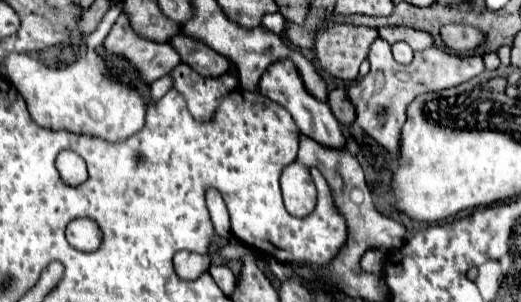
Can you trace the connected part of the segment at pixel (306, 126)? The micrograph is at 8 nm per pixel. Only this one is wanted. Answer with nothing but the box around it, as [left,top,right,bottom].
[257,60,344,148]

